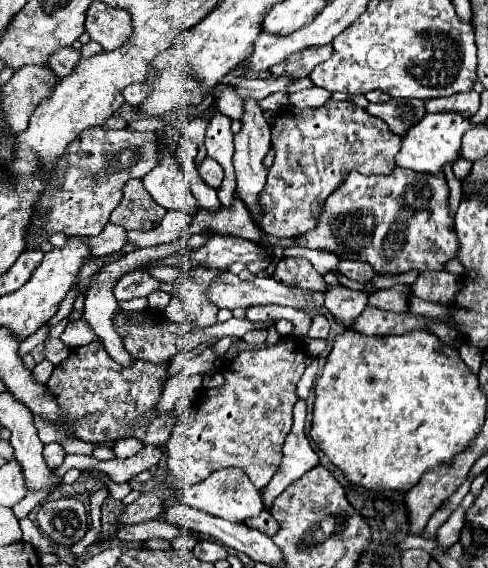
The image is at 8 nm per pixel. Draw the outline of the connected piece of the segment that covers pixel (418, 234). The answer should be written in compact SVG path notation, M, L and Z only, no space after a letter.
M396 168L388 176L362 176L352 174L346 178L344 186L332 194L326 202L324 218L320 218L320 226L310 230L306 236L300 236L300 246L330 250L342 260L362 260L372 264L378 274L396 274L408 272L416 268L418 272L424 270L442 270L442 266L452 260L456 254L456 232L454 232L454 218L450 214L448 205L448 184L446 178L432 178L432 174L416 174L414 170Z

